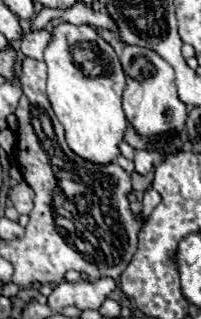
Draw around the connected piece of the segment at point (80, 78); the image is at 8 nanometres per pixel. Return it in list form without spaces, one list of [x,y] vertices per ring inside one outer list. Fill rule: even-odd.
[[[59,24],[53,30],[53,40],[45,48],[45,64],[47,64],[47,96],[49,102],[55,110],[55,116],[65,128],[65,140],[69,148],[81,156],[83,160],[95,162],[95,164],[111,164],[117,160],[119,152],[119,142],[125,140],[125,130],[129,122],[125,120],[123,112],[123,90],[125,90],[125,76],[123,70],[117,68],[117,56],[109,44],[87,24],[83,26],[73,26],[73,24]],[[101,40],[101,50],[109,56],[113,74],[109,76],[99,76],[99,78],[89,78],[83,76],[83,72],[73,64],[71,50],[77,44],[83,42],[93,42],[97,44]]]

